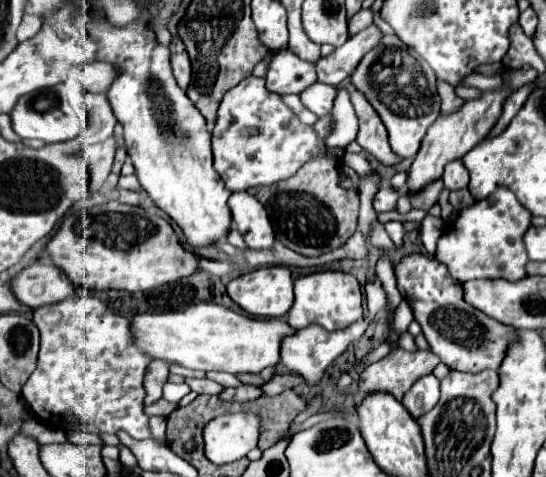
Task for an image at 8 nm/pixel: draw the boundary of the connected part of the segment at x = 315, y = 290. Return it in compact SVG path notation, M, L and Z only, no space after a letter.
M343 271L311 273L295 281L295 303L291 311L287 313L287 323L295 329L303 329L311 323L317 323L325 327L327 331L345 329L363 317L361 301L363 301L361 285L353 275L343 273Z

